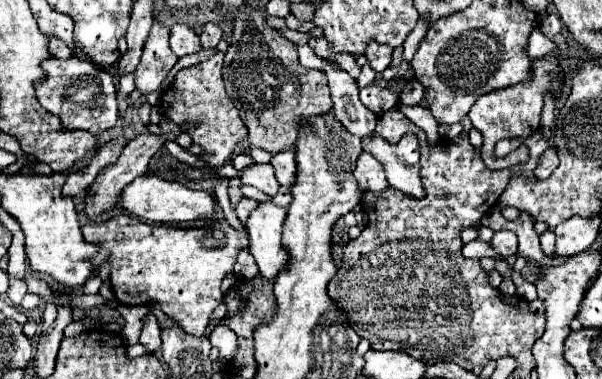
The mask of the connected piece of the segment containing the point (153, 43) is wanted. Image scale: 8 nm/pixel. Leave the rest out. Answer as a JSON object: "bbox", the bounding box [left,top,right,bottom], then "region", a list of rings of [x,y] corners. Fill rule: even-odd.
{"bbox":[135,21,177,97],"region":[[[155,21],[145,41],[143,57],[135,69],[135,89],[145,97],[157,91],[175,63],[177,57],[169,49],[169,29]]]}

